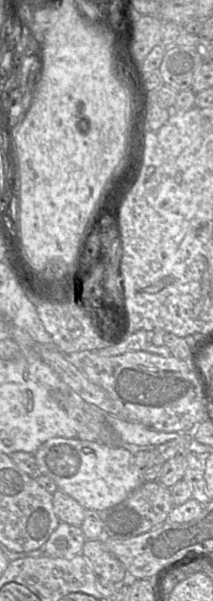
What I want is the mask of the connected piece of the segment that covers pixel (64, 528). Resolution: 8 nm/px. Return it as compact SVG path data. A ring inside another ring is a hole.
M60 522L40 549L50 557L71 558L82 553L85 542L80 527Z

